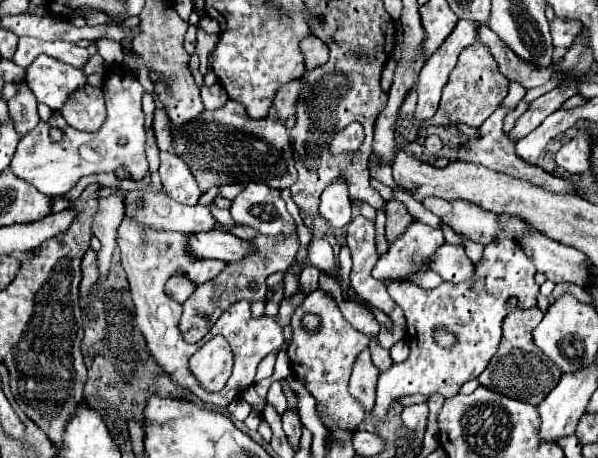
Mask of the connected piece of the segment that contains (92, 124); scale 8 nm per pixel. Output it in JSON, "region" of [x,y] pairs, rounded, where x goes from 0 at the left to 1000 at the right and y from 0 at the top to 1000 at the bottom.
{"region":[[[145,186],[142,194],[129,199],[125,212],[105,229],[102,251],[125,282],[162,286],[179,260],[172,199]]]}

